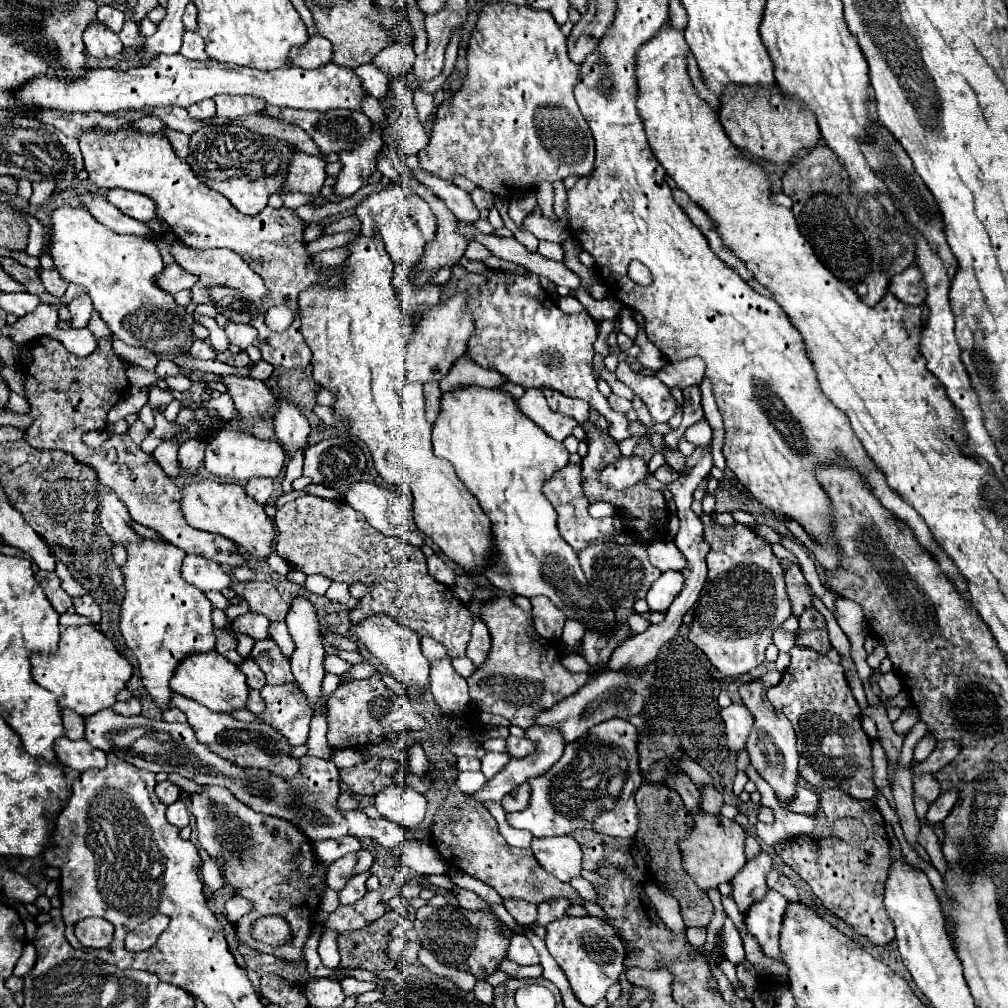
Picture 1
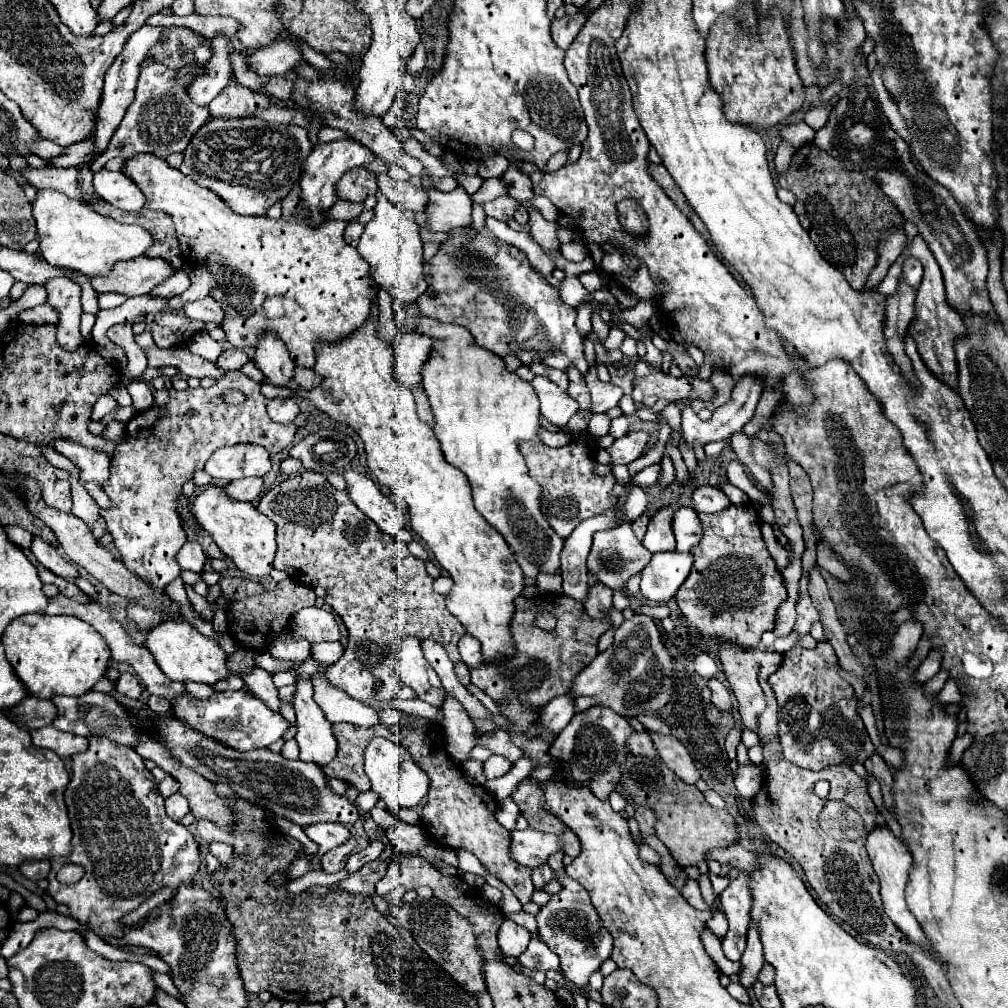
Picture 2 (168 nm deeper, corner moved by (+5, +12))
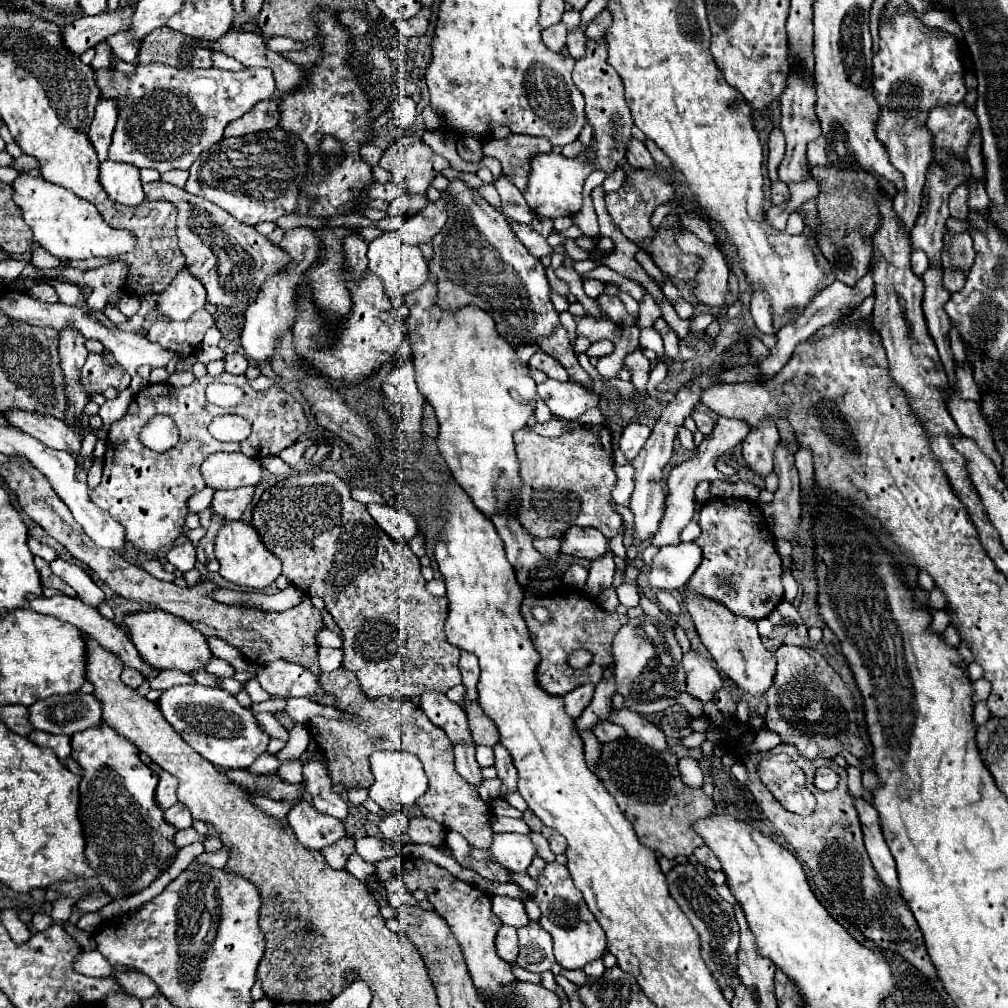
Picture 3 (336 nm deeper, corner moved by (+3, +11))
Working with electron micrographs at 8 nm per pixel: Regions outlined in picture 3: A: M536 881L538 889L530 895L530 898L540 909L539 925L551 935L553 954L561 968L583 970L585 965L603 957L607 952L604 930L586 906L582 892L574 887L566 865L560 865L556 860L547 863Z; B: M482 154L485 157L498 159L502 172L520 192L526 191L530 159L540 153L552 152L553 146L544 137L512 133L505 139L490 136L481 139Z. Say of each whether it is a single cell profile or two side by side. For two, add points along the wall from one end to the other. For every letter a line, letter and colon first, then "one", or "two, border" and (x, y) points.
A: one
B: one

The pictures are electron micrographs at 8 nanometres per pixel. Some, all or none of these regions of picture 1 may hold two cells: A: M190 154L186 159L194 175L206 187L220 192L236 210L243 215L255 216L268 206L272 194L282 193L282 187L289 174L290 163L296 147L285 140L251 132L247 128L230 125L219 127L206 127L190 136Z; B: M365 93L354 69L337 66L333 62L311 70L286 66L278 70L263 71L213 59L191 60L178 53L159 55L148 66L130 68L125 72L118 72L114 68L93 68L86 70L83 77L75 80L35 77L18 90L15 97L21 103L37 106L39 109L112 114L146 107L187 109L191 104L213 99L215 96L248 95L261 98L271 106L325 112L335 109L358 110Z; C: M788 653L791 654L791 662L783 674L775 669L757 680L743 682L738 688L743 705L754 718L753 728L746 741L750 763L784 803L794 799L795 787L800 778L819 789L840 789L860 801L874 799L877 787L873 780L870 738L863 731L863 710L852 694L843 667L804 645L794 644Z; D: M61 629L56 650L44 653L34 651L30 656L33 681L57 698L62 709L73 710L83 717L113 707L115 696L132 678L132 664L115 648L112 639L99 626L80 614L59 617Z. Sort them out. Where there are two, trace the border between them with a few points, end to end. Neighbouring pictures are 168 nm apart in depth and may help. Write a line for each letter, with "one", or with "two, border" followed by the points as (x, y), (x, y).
A: one
B: one
C: two, border (782, 674), (779, 681), (766, 691), (765, 698), (791, 724), (800, 777)
D: two, border (93, 625), (75, 624), (62, 628)

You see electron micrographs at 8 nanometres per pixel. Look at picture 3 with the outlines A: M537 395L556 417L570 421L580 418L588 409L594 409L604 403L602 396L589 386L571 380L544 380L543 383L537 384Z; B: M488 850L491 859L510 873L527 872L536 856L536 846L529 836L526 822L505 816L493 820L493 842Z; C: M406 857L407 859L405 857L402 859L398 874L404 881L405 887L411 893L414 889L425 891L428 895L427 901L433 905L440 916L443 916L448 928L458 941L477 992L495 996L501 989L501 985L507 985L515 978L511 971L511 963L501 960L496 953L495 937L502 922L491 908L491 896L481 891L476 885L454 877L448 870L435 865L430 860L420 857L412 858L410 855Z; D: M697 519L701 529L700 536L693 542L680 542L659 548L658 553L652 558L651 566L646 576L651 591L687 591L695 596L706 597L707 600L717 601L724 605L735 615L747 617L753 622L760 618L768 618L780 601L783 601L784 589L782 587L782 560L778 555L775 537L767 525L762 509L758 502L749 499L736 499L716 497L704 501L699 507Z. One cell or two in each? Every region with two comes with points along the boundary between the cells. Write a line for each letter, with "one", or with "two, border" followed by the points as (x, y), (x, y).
A: one
B: two, border (493, 832), (511, 831), (528, 834)
C: one
D: two, border (693, 542), (699, 547), (702, 557), (699, 565), (686, 582), (686, 588)

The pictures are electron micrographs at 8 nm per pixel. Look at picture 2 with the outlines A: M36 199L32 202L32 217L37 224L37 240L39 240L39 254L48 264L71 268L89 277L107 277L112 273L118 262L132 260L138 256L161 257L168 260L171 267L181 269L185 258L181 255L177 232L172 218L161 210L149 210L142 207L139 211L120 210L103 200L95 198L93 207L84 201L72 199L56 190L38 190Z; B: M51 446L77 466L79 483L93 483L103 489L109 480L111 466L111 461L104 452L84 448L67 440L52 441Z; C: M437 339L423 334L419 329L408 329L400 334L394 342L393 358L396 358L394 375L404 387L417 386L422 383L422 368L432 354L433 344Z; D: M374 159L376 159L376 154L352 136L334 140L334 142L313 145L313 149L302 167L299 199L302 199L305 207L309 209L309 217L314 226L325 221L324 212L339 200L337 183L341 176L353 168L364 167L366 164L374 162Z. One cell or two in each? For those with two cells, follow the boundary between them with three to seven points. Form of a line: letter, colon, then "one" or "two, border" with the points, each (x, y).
A: two, border (92, 209), (117, 221), (143, 227), (152, 238), (152, 243), (145, 254)
B: one
C: one
D: one

